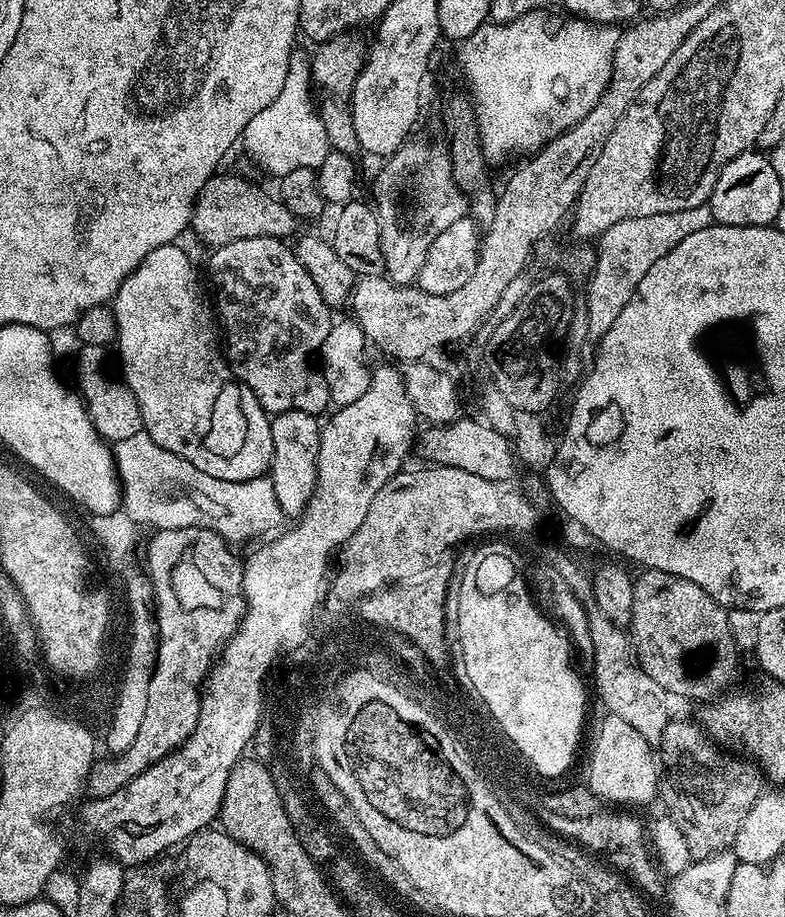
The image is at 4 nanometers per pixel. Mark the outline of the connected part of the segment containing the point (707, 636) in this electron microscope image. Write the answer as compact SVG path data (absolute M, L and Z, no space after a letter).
M644 568L641 573L641 576L637 575L632 582L634 586L634 614L630 625L630 635L632 637L632 646L636 653L636 660L642 666L642 670L646 670L646 674L650 674L650 678L654 678L654 682L658 682L658 686L665 688L673 697L685 696L688 700L707 702L724 695L735 685L732 683L735 682L736 671L740 668L740 656L736 653L736 640L732 637L732 624L728 621L728 616L730 616L729 609L719 604L714 598L710 598L710 594L706 594L706 590L702 590L702 586L698 586L686 578L675 576L662 570L654 570L653 568Z

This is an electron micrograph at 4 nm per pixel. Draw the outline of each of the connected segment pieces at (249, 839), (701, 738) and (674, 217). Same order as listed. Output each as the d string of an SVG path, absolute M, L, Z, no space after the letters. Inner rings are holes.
M239 764L232 767L230 778L226 782L224 805L220 808L218 824L230 838L234 838L242 847L257 852L263 859L276 858L278 852L301 852L289 831L288 820L280 811L280 803L276 798L275 789L265 775L262 767L256 764Z
M679 718L668 721L658 745L658 764L662 769L658 796L661 801L664 799L664 808L672 815L672 820L676 823L676 828L680 831L692 860L705 860L715 852L731 849L743 818L766 788L765 777L747 759L744 761L736 756L727 756L726 753L719 752L715 746L717 747L698 727L695 719L679 720Z
M710 205L694 206L691 210L674 210L674 214L650 214L650 218L626 218L626 222L618 222L610 226L603 236L599 237L600 248L595 249L596 267L592 269L588 280L588 325L586 326L586 344L595 346L600 339L614 326L614 318L622 314L622 310L630 302L636 292L638 282L646 278L646 270L662 258L662 254L670 254L682 238L695 234L697 230L706 230L711 224L712 208Z

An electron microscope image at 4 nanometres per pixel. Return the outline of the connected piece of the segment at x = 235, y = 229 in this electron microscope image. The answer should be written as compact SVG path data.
M212 176L202 186L192 211L191 231L204 244L212 244L213 249L238 242L242 238L262 238L274 236L277 238L295 237L298 218L275 195L268 196L264 188L243 180L240 176Z

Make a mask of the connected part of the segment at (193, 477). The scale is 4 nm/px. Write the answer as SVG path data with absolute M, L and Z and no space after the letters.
M141 430L131 438L115 441L114 459L117 472L122 474L123 515L136 524L149 524L149 529L212 528L223 540L237 542L236 540L252 540L255 536L270 531L271 528L279 529L280 520L285 519L278 498L275 497L272 481L267 475L242 482L226 482L210 478L210 474L202 474L202 470L190 466L186 458L178 458L178 454L170 454L170 450L158 446L158 442L154 442L146 431Z

